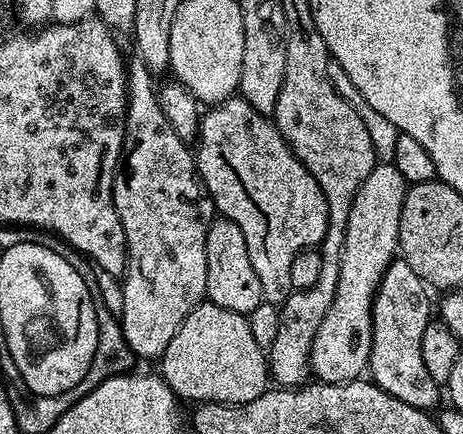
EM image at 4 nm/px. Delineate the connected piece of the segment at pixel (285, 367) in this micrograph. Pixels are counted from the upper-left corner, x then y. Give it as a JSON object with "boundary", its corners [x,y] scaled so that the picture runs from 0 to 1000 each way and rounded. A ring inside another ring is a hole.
{"boundary":[[[676,60],[661,62],[631,62],[622,71],[616,180],[598,217],[590,283],[611,306],[641,366],[680,403],[680,417],[693,429],[706,468],[708,518],[693,565],[691,645],[654,671],[631,671],[626,687],[600,712],[603,749],[594,756],[585,802],[581,793],[572,811],[583,873],[613,894],[644,894],[665,882],[674,864],[672,802],[680,795],[693,733],[702,733],[711,705],[719,705],[754,484],[769,438],[788,410],[797,410],[814,376],[806,327],[784,297],[778,260],[771,253],[767,260],[767,240],[732,217],[704,177],[711,122],[693,78]],[[724,323],[741,343],[724,334]],[[732,366],[741,366],[741,380],[724,387],[721,369]]]}

